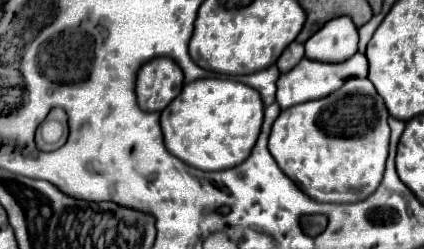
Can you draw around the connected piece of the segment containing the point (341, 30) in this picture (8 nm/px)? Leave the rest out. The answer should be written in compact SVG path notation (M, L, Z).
M349 17L327 21L307 43L305 57L323 63L341 63L357 53L357 27Z

